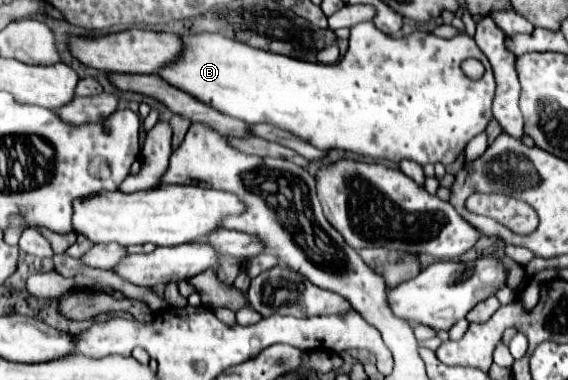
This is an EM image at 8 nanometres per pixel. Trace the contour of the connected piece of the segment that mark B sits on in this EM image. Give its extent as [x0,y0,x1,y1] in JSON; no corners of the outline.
[161,22,495,166]

